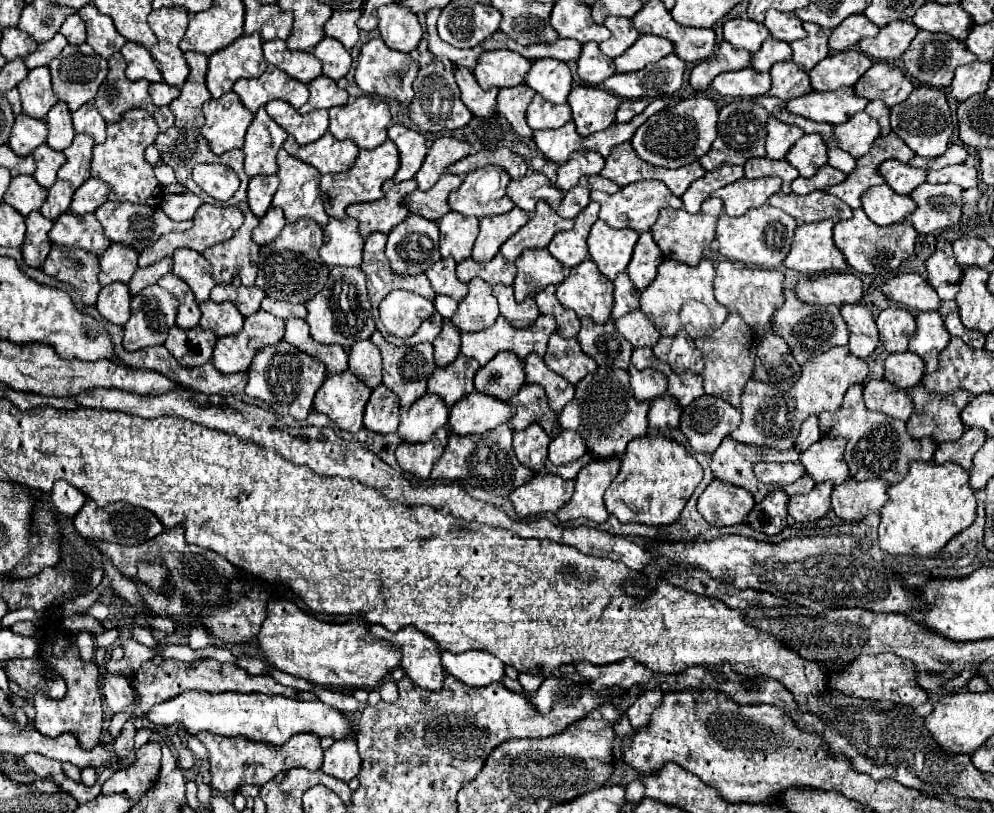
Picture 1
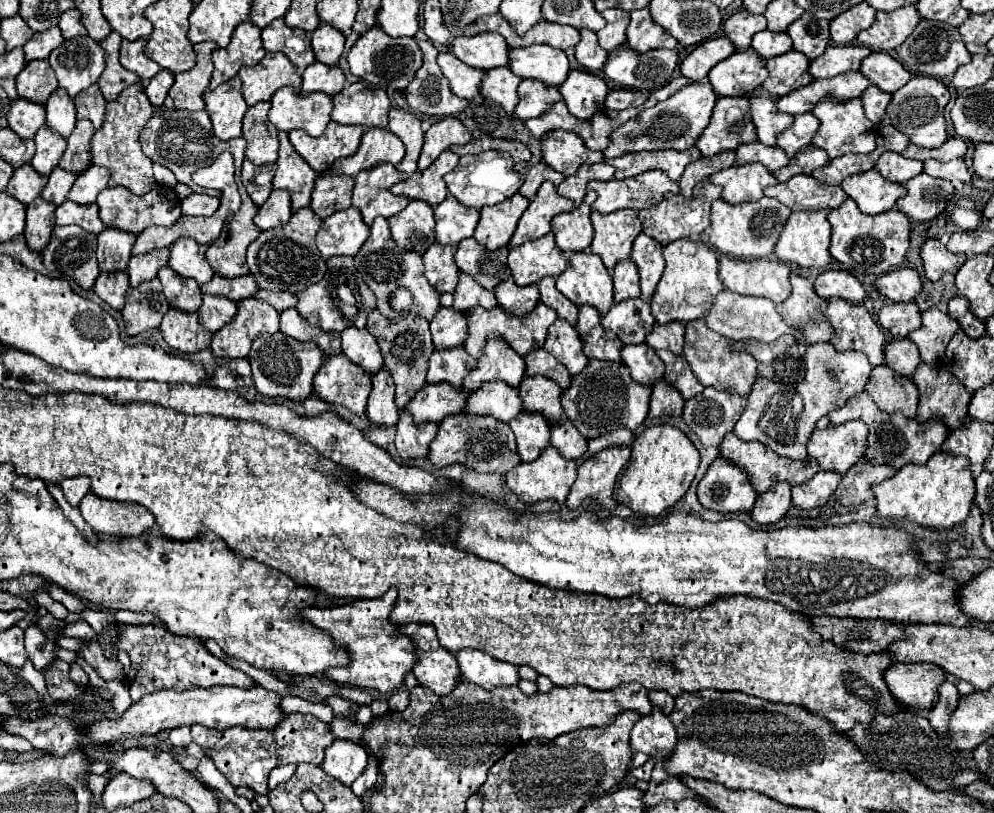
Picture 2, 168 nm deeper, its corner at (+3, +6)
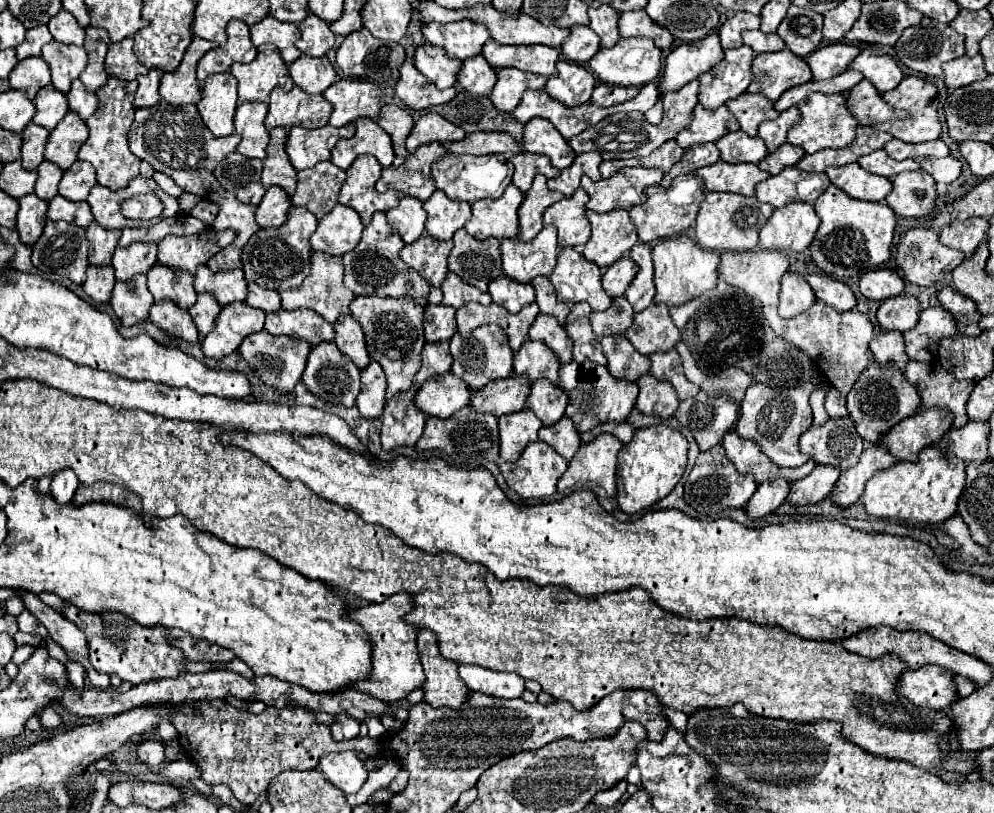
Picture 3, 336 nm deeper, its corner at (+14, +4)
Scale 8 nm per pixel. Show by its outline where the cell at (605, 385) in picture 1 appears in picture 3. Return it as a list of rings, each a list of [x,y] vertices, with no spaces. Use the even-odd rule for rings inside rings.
[[[593,362],[563,364],[559,370],[559,388],[571,396],[565,416],[577,424],[579,432],[587,432],[603,422],[625,422],[637,398],[635,382],[613,378],[605,366]]]

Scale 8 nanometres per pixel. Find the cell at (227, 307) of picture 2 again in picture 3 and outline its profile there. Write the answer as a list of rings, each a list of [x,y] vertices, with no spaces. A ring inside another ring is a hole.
[[[197,294],[197,302],[189,308],[189,314],[193,316],[201,336],[207,336],[213,330],[215,318],[219,316],[219,312],[221,312],[221,306],[209,294]]]

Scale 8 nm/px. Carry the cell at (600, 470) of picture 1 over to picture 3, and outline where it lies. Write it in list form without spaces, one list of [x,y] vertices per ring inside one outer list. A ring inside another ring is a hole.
[[[599,434],[595,440],[581,444],[577,454],[571,458],[567,472],[561,476],[557,490],[563,492],[577,482],[597,482],[609,496],[615,496],[615,474],[617,454],[623,442],[613,434]]]

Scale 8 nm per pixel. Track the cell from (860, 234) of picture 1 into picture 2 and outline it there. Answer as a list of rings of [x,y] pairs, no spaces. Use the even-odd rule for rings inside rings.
[[[850,198],[836,210],[830,210],[828,220],[832,224],[832,244],[830,254],[836,258],[850,274],[862,276],[862,274],[874,274],[882,276],[890,272],[892,268],[898,268],[904,260],[904,254],[908,250],[908,238],[910,238],[910,222],[900,210],[888,210],[878,216],[862,214]]]

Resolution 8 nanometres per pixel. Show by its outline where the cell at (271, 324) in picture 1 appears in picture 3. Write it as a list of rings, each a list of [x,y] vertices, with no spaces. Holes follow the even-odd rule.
[[[245,302],[227,304],[217,316],[215,328],[201,342],[203,354],[207,358],[223,358],[235,352],[245,336],[263,330],[263,324],[265,312],[259,308],[251,308]]]

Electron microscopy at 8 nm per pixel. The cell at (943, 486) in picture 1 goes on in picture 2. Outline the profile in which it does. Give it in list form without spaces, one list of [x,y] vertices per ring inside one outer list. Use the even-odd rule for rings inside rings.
[[[936,452],[926,464],[906,464],[892,478],[876,484],[874,496],[882,518],[910,520],[928,530],[946,530],[966,520],[974,500],[974,490],[970,462],[948,452]]]

